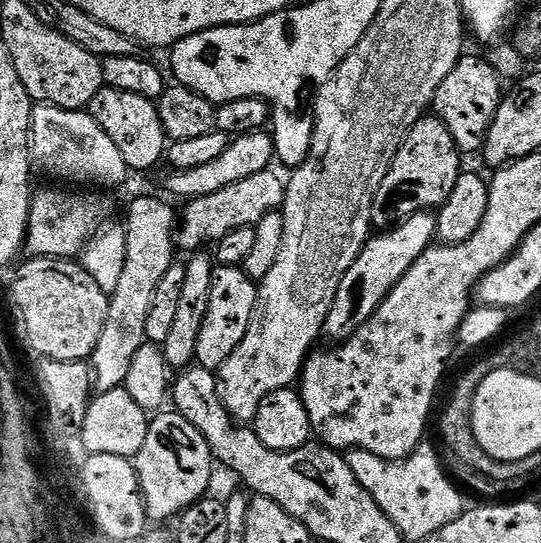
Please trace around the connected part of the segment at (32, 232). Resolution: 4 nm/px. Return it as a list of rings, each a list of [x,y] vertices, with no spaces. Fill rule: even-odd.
[[[76,189],[41,190],[32,195],[29,204],[29,223],[25,233],[26,255],[35,258],[63,258],[73,260],[84,251],[98,233],[110,221],[113,214],[113,202],[108,193],[76,194]]]

